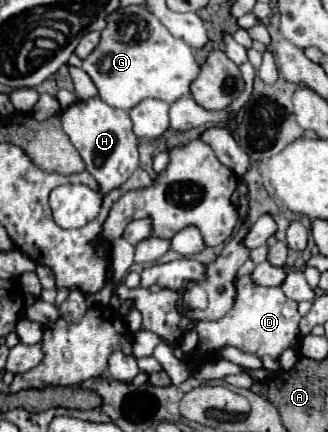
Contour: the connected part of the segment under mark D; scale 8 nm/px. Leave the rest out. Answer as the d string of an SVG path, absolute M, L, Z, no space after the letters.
M251 275L239 277L237 285L237 299L233 309L217 319L217 321L199 321L197 323L197 333L199 333L199 351L195 353L195 359L199 363L213 361L215 351L221 349L223 345L237 347L245 353L263 357L279 357L285 349L297 345L299 337L299 311L297 311L297 301L289 299L281 287L261 287L255 285Z

